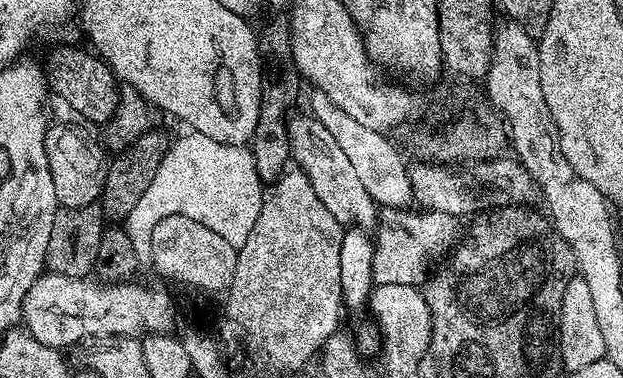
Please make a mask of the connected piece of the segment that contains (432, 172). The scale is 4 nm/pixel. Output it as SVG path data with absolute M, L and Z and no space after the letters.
M497 155L486 161L467 163L431 163L422 165L420 161L409 168L413 200L421 210L444 211L457 219L464 219L467 213L479 215L486 207L501 205L527 205L537 200L536 181L530 171L518 177L518 159L515 156Z

